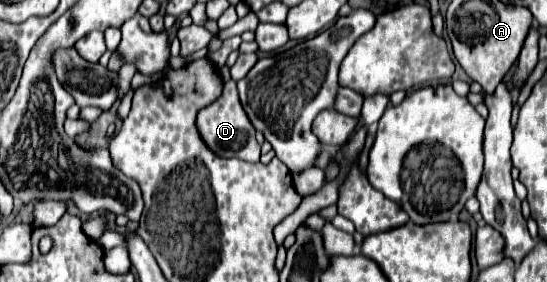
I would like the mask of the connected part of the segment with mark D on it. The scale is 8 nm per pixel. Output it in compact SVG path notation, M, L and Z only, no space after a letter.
M227 81L223 85L223 93L221 97L217 97L211 105L207 105L205 109L201 109L197 113L197 131L203 139L203 143L213 149L215 155L219 157L237 157L249 163L257 163L259 161L259 143L255 141L255 129L253 125L247 121L245 111L241 109L239 97L237 97L237 83L235 81Z

